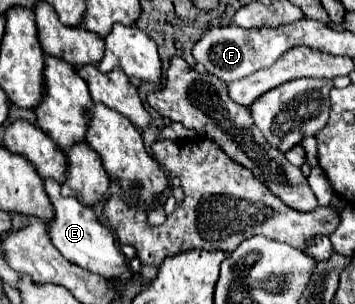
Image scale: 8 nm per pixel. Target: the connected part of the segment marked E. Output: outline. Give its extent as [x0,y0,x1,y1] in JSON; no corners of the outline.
[43,180,131,280]

